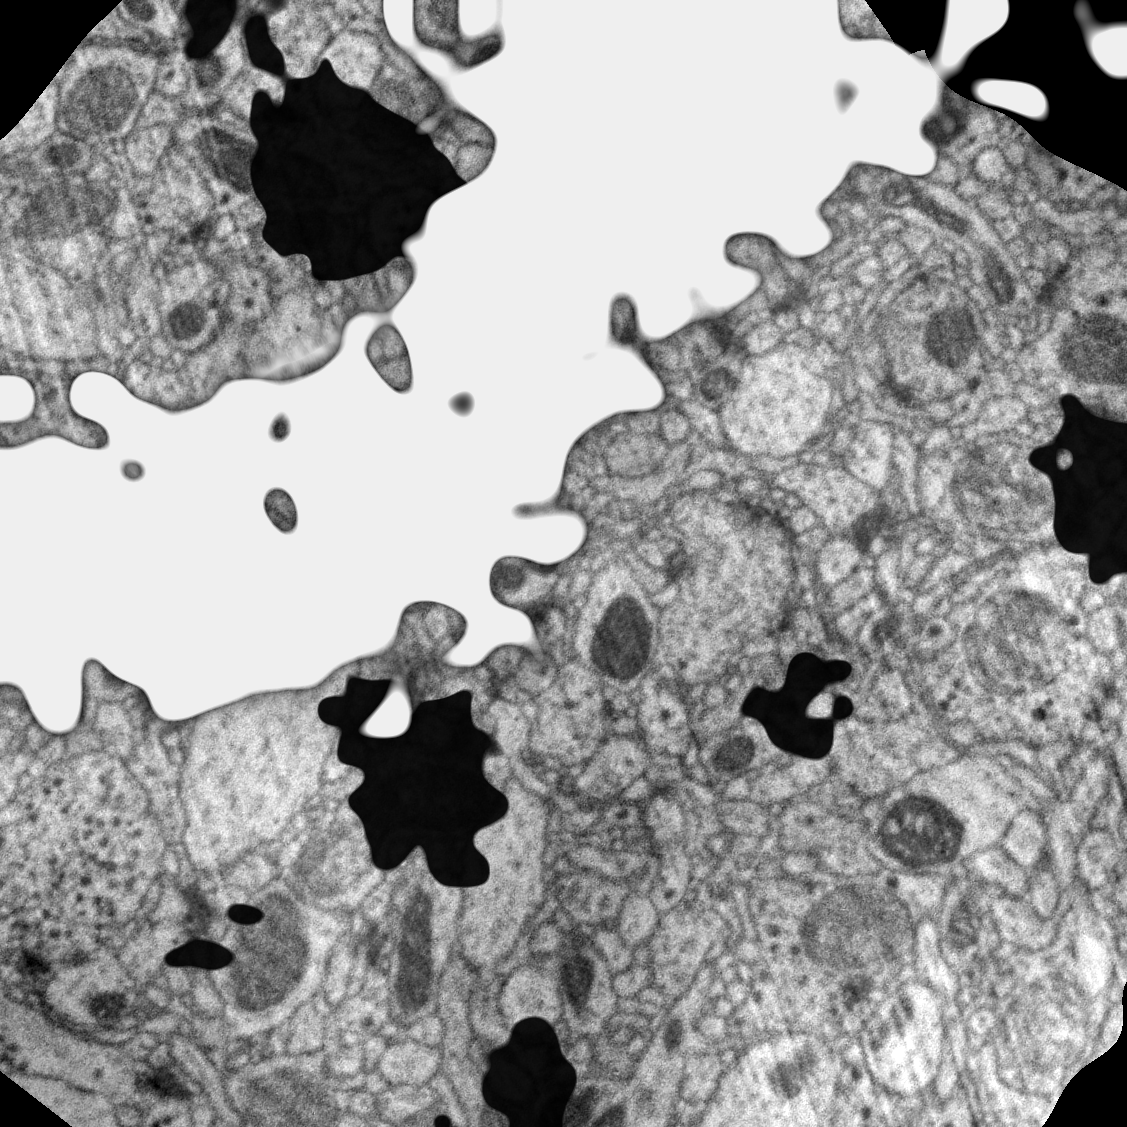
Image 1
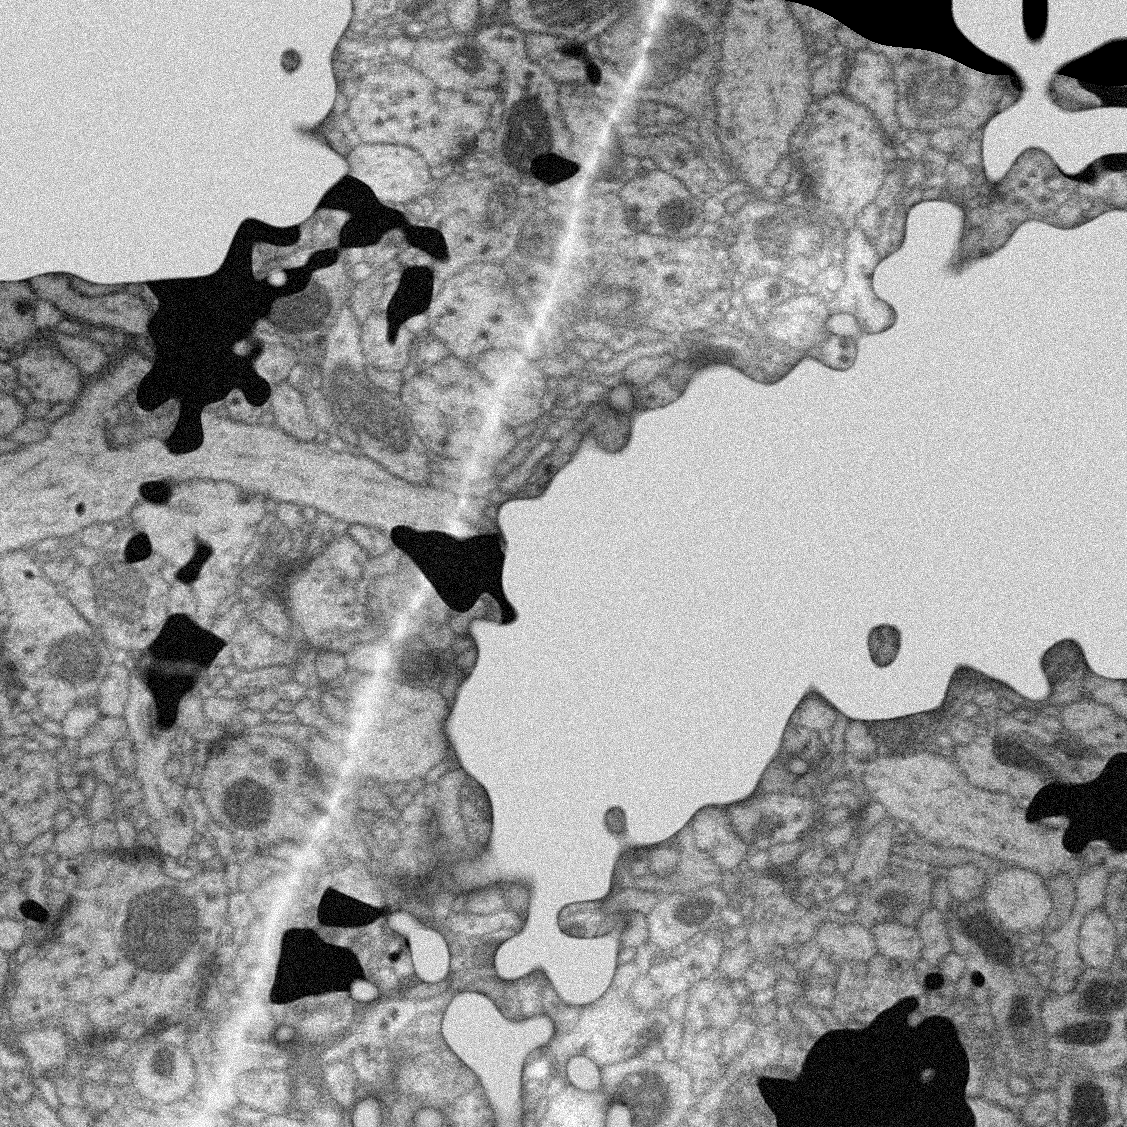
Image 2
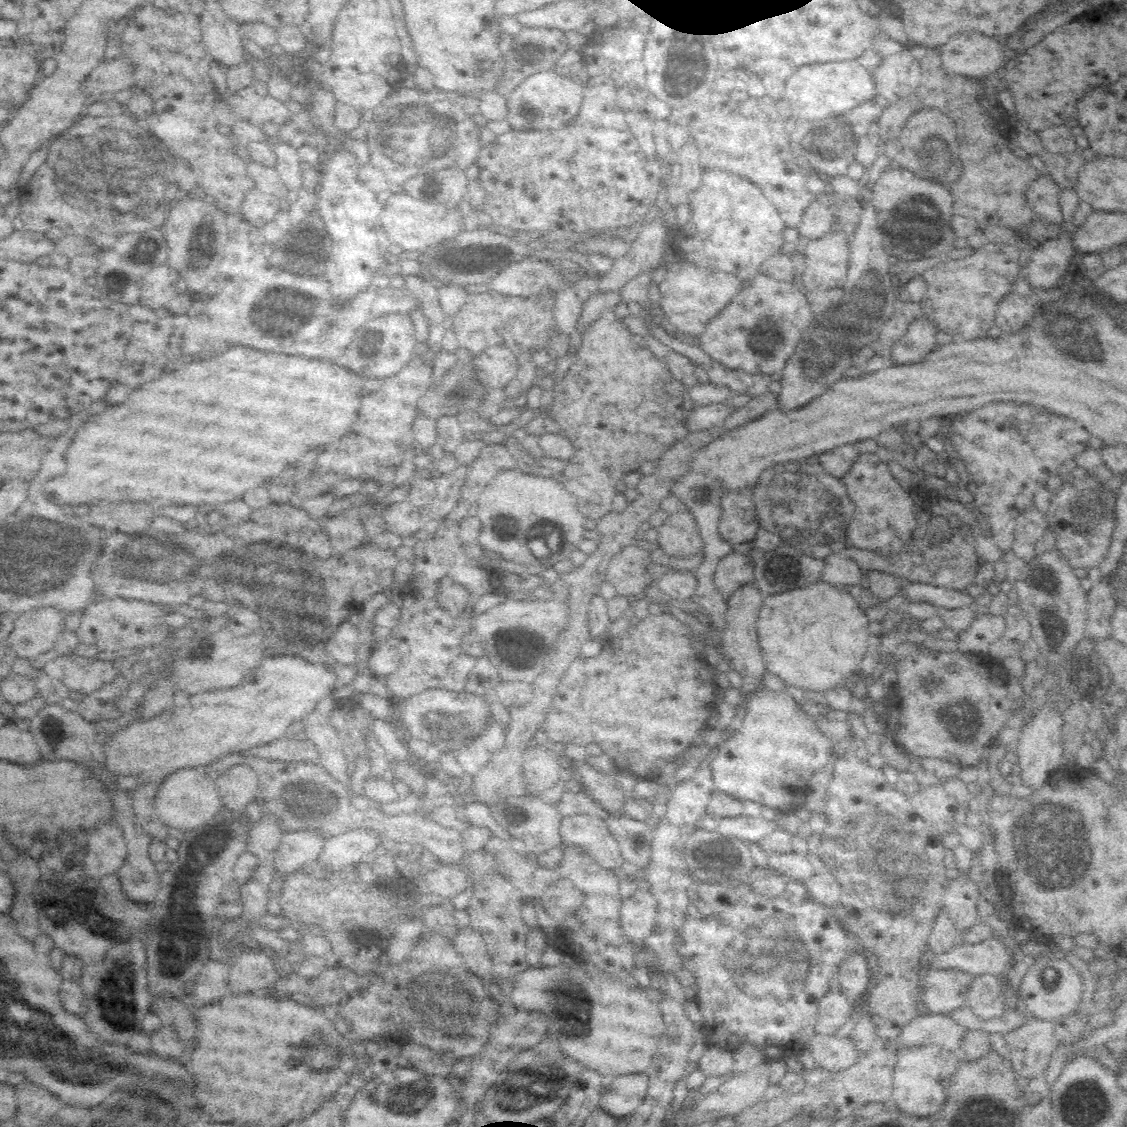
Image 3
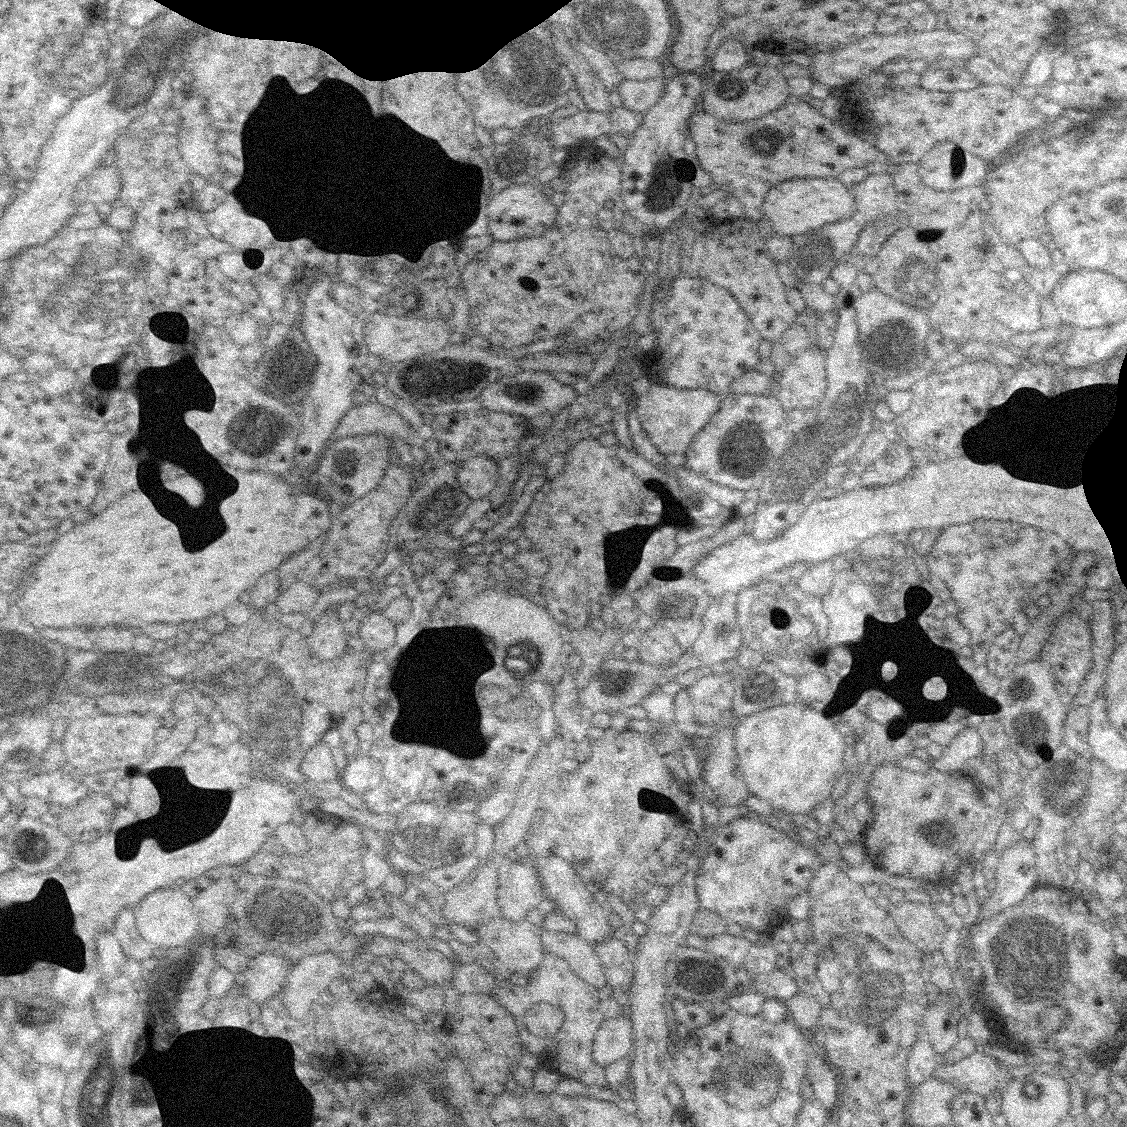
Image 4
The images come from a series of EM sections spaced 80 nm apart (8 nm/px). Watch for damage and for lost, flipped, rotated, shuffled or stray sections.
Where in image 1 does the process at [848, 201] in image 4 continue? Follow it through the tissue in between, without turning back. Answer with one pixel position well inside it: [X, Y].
[344, 73]

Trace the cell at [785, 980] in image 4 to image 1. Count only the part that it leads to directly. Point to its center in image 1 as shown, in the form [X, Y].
[943, 569]

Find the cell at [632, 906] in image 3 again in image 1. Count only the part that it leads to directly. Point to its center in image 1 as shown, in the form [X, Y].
[890, 695]

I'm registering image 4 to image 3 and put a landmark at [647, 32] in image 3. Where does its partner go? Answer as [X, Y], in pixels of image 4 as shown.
[627, 150]

